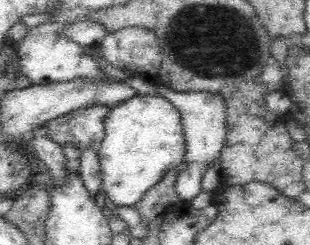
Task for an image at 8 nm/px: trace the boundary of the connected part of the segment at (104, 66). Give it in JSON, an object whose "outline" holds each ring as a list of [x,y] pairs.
{"outline":[[[98,46],[93,47],[93,54],[91,58],[97,62],[97,65],[101,72],[112,78],[125,78],[127,82],[131,82],[137,87],[139,96],[145,94],[165,95],[167,99],[171,100],[172,104],[178,109],[183,125],[183,132],[185,135],[185,142],[187,152],[185,154],[185,160],[189,161],[189,170],[185,170],[182,176],[179,176],[179,180],[176,186],[176,198],[178,200],[195,200],[201,192],[203,192],[203,186],[201,186],[201,179],[205,166],[209,160],[213,158],[219,158],[222,144],[225,144],[225,137],[227,132],[226,118],[228,113],[227,99],[215,91],[200,90],[190,93],[179,94],[176,90],[165,87],[158,87],[156,85],[150,85],[149,82],[135,76],[132,77],[119,68],[115,68],[107,59],[101,55],[101,50]]]}

